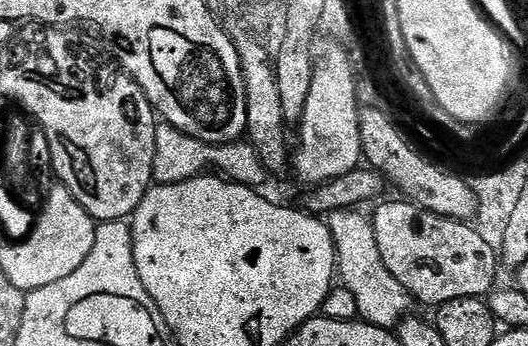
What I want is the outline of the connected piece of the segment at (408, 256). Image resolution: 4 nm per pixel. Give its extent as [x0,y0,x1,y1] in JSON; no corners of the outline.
[373,199,497,307]

